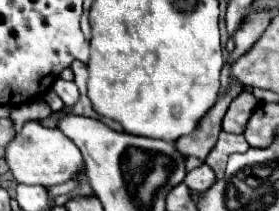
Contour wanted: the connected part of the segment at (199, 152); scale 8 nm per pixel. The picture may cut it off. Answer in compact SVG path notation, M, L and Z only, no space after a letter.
M232 86L232 90L228 90L218 104L214 104L214 108L202 118L202 122L198 124L198 128L188 134L188 136L182 136L180 140L176 140L176 148L180 154L184 154L184 158L198 158L198 160L206 160L208 152L214 148L216 144L216 138L222 130L222 118L224 118L224 112L230 104L230 100L234 96L238 96L244 88L242 86Z

